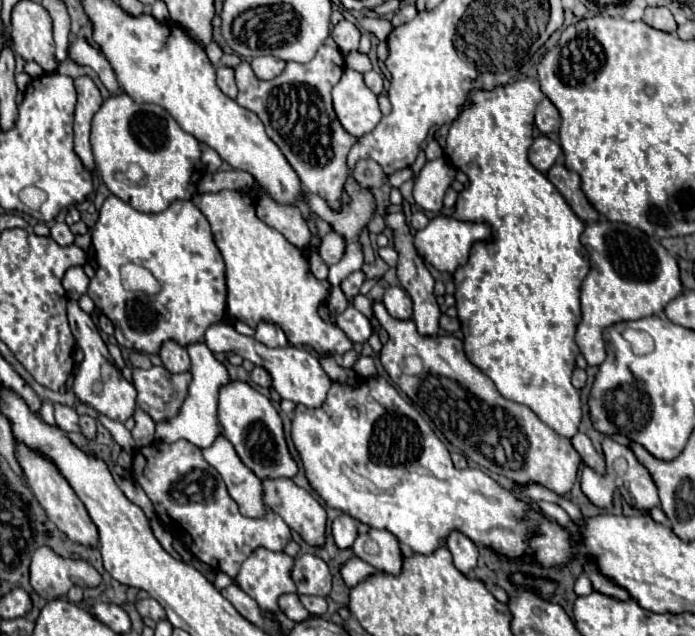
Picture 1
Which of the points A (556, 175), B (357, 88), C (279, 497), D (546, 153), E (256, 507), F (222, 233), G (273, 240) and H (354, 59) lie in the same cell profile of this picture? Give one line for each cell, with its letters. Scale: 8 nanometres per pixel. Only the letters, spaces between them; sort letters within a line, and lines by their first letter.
A
B
C
D
E
F G
H

